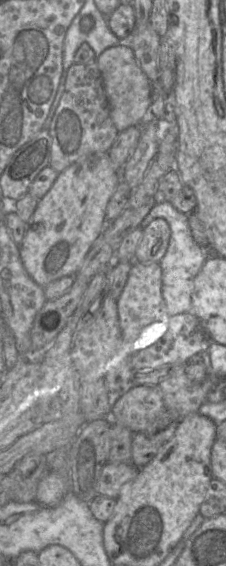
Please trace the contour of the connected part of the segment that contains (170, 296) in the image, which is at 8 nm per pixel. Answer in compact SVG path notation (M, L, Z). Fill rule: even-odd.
M171 202L156 203L144 218L139 228L144 230L155 219L164 219L171 228L171 239L167 252L160 262L162 268L162 294L170 317L191 313L194 280L209 258L208 250L198 245L189 226L188 215L178 211Z

